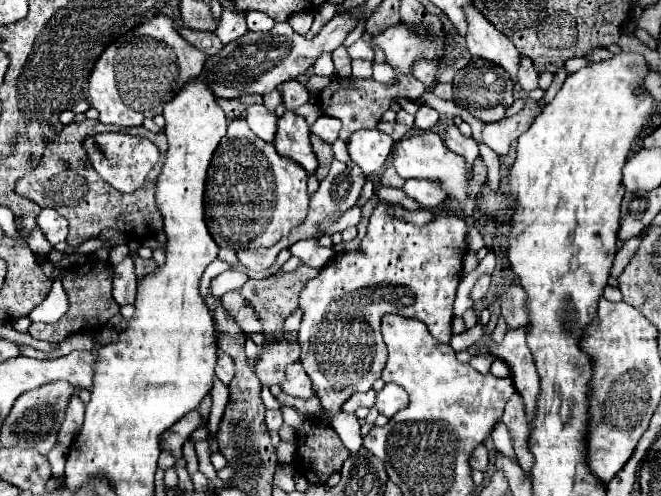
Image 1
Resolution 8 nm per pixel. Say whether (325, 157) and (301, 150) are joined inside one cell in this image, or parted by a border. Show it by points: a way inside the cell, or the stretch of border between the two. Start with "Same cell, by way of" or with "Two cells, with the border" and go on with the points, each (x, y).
Two cells, with the border (311, 134), (310, 141), (312, 144), (312, 149), (318, 160), (318, 166), (317, 169), (314, 171), (314, 174)

